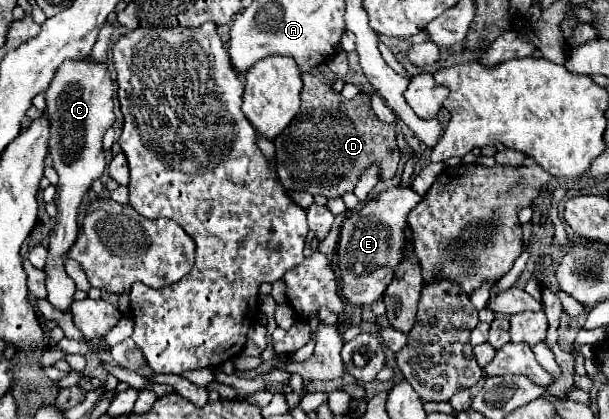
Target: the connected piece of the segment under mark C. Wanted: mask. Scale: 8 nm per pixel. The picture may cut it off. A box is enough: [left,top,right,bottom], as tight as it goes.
[45,56,115,312]

